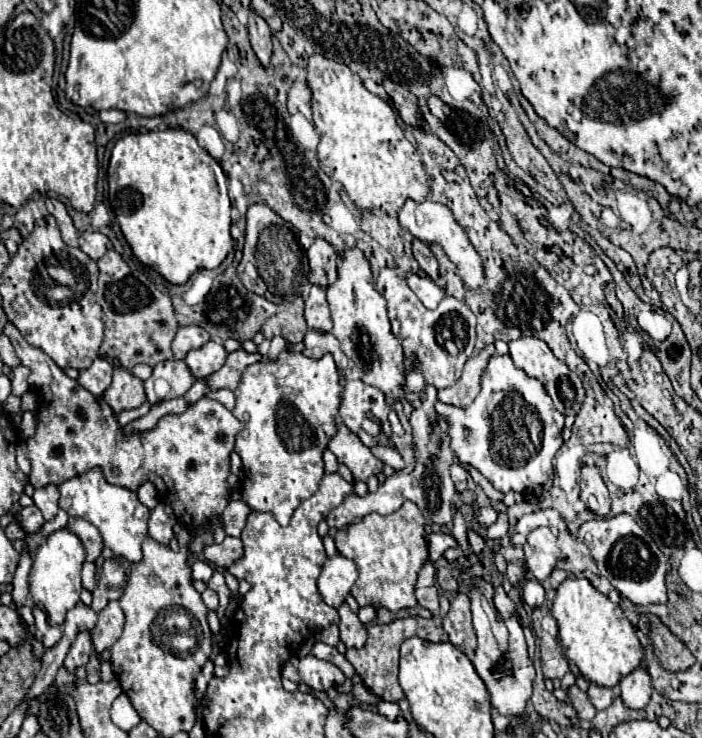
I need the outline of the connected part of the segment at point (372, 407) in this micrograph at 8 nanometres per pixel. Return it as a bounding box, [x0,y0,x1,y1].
[339,379,391,433]

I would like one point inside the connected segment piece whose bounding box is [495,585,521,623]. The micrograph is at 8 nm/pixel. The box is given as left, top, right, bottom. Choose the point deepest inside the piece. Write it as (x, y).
(506, 607)

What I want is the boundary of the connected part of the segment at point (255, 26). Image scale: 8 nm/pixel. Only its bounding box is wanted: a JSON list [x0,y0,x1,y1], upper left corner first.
[249,13,273,67]

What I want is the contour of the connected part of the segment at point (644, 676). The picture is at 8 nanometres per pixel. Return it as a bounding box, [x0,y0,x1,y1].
[619,667,653,709]

